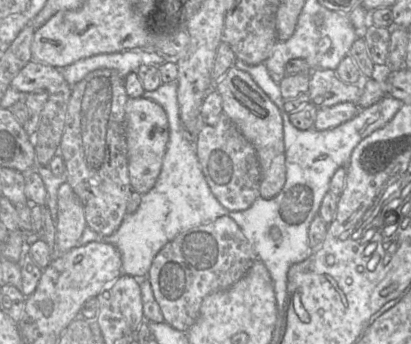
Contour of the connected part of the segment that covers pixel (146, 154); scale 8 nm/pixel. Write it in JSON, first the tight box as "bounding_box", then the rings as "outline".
{"bounding_box":[125,97,169,195],"outline":[[[144,97],[128,98],[125,104],[125,135],[131,187],[133,191],[144,195],[154,187],[159,177],[169,140],[169,122],[165,110]]]}

